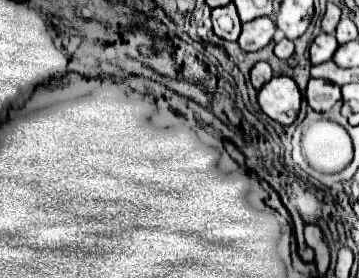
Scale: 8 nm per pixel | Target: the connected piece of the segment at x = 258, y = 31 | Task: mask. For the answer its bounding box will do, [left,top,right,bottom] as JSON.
[238,17,276,51]

